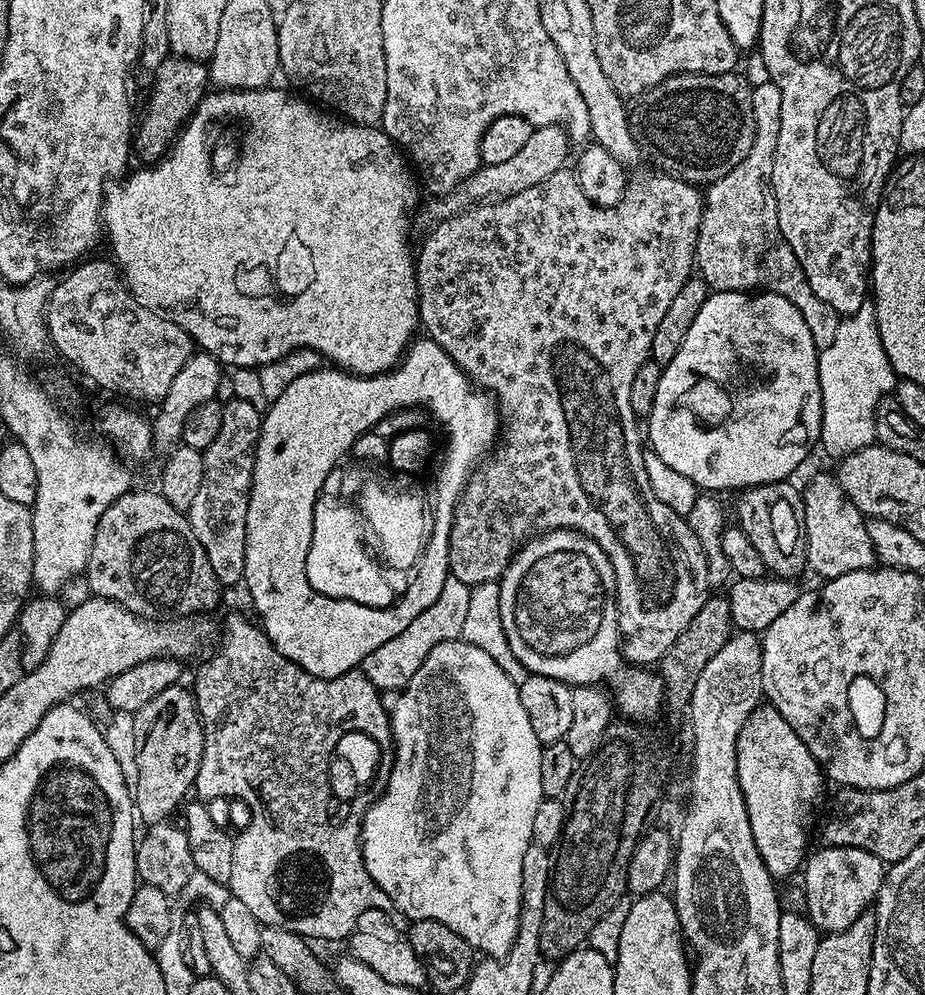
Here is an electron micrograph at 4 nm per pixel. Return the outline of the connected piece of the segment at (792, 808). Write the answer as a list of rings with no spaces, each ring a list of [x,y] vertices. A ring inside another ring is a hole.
[[[770,702],[752,709],[737,742],[737,774],[758,852],[773,878],[788,876],[805,863],[804,815],[820,792],[822,769]]]

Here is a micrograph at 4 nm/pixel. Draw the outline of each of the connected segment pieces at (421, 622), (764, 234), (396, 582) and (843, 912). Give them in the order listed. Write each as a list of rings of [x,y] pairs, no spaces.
[[[450,574],[443,583],[442,592],[435,602],[418,614],[418,617],[414,618],[401,634],[395,635],[394,638],[390,638],[390,641],[378,646],[377,650],[371,651],[363,659],[360,670],[382,692],[403,691],[434,646],[461,637],[462,625],[466,622],[467,607],[470,606],[470,592],[471,587],[468,584],[459,582],[458,578]]]
[[[774,83],[752,88],[750,110],[754,114],[754,142],[746,158],[722,178],[707,185],[702,200],[700,230],[696,233],[695,267],[712,292],[763,290],[786,298],[806,318],[817,350],[834,343],[841,317],[810,290],[806,274],[794,258],[778,226],[776,199],[772,193],[774,154],[778,150],[778,126],[782,118],[782,94]]]
[[[332,498],[324,500],[312,500],[312,512],[310,512],[310,538],[306,546],[306,556],[304,556],[304,580],[308,588],[318,594],[318,598],[332,600],[332,602],[348,602],[366,610],[374,612],[390,612],[398,608],[400,604],[406,604],[406,596],[410,588],[414,586],[410,580],[406,580],[402,574],[404,570],[422,570],[422,566],[398,566],[394,572],[390,570],[390,562],[380,556],[380,552],[370,552],[364,536],[360,532],[358,518],[346,510],[340,508]]]
[[[821,847],[807,857],[803,865],[804,872],[804,904],[808,907],[807,919],[811,920],[813,927],[824,934],[833,934],[846,930],[859,916],[865,915],[873,907],[874,901],[880,894],[884,884],[886,865],[872,852],[861,848],[825,848]]]

